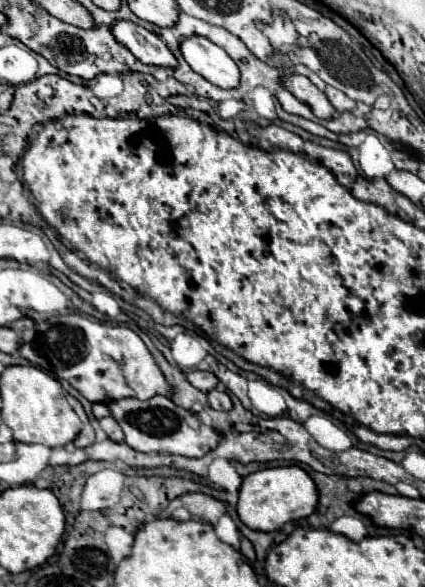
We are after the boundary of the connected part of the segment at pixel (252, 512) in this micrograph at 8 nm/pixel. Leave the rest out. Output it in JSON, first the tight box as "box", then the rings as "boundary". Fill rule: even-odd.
{"box":[238,465,316,531],"boundary":[[[278,465],[278,467],[266,467],[250,473],[244,477],[240,487],[240,501],[238,501],[238,515],[244,525],[258,531],[278,531],[282,525],[286,525],[290,519],[304,519],[312,515],[316,509],[316,485],[312,485],[312,477],[298,465]]]}

